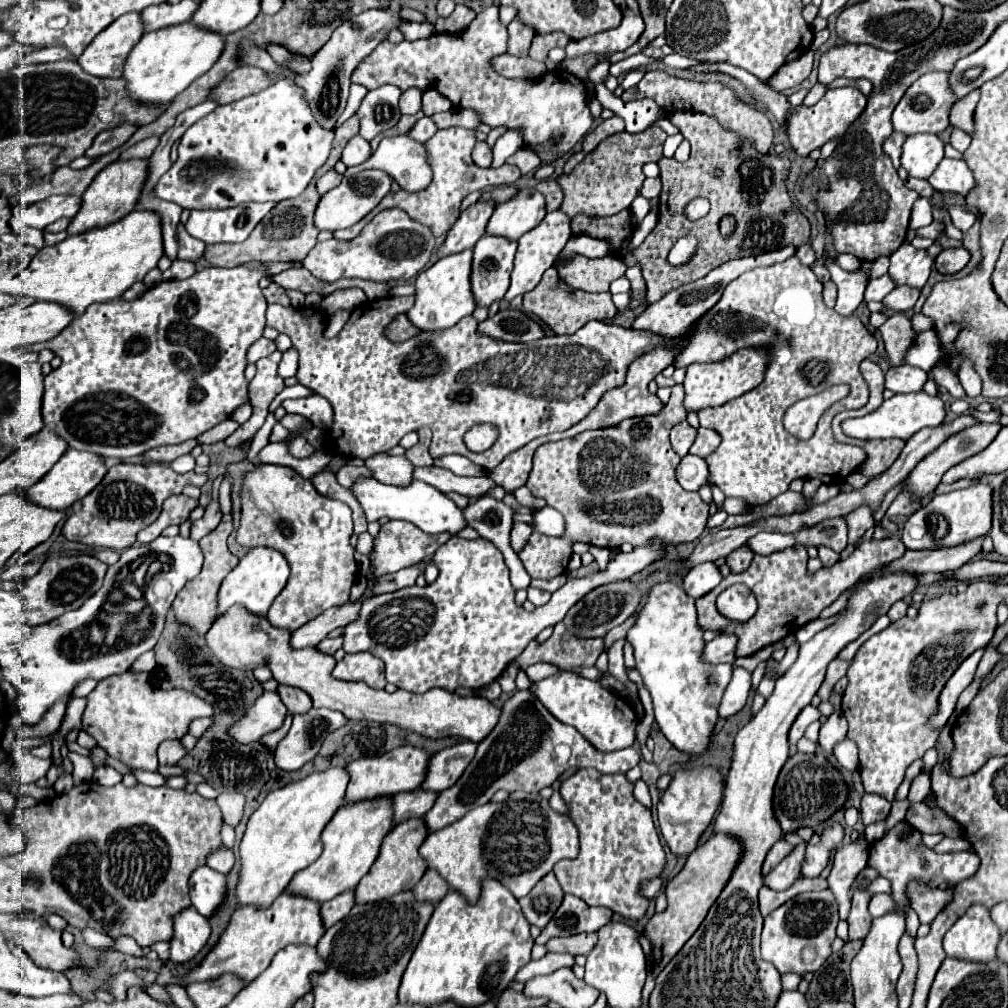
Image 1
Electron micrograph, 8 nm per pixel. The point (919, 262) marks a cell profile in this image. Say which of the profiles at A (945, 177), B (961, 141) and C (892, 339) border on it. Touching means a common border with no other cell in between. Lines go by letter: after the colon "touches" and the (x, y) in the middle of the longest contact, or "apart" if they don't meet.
A: apart
B: apart
C: apart

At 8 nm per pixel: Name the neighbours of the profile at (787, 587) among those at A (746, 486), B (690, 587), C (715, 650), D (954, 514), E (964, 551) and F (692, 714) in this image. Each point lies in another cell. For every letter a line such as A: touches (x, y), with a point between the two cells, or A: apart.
A: apart
B: touches (711, 589)
C: touches (737, 640)
D: touches (902, 542)
E: touches (896, 558)
F: touches (697, 616)

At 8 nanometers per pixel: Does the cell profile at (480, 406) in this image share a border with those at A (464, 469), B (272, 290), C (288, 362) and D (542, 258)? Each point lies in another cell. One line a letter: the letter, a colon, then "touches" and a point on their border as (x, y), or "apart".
A: touches (463, 456)
B: touches (280, 304)
C: touches (297, 359)
D: apart

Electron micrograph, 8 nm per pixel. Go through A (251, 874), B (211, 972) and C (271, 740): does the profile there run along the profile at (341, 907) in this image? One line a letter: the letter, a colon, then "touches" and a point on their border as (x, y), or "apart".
A: apart
B: touches (320, 918)
C: apart

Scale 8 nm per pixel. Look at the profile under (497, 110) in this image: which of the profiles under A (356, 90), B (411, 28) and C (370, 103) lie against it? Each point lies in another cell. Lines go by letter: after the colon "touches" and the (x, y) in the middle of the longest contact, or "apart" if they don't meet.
A: touches (360, 85)
B: touches (419, 39)
C: touches (387, 83)

